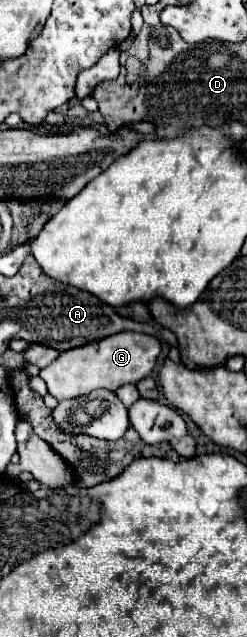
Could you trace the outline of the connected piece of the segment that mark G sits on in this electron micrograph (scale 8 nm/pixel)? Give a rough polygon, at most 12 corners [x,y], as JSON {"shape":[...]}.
{"shape":[[123,331],[61,353],[41,371],[49,393],[75,399],[139,383],[161,343]]}

